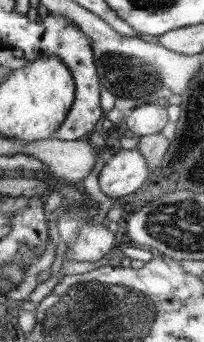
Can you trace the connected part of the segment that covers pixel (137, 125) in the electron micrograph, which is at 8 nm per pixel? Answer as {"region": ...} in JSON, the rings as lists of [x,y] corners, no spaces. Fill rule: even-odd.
{"region":[[[154,104],[136,107],[126,115],[128,130],[139,137],[161,133],[168,121],[167,108]]]}

